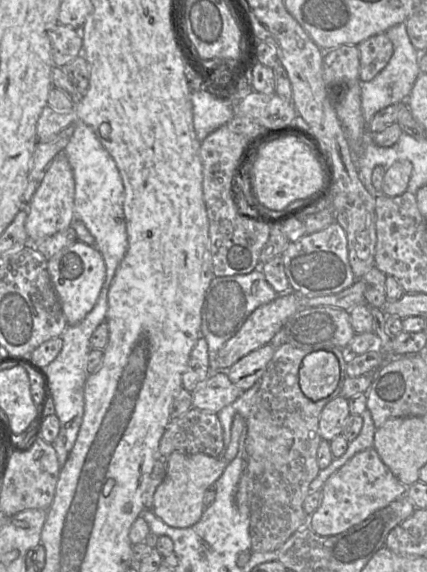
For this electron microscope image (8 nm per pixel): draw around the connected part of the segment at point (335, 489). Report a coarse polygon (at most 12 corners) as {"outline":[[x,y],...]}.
{"outline":[[374,447],[321,488],[309,515],[319,536],[363,522],[404,496]]}

